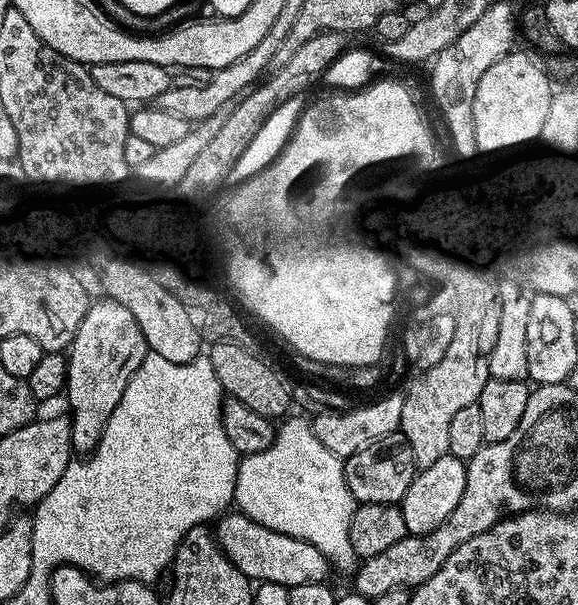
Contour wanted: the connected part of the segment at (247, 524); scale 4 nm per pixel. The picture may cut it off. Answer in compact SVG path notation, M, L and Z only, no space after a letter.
M226 513L217 520L216 542L222 552L244 573L247 579L255 584L275 583L285 587L295 587L305 583L324 583L332 575L328 557L303 539L288 537L288 533L276 533L276 529L268 529L268 525L260 525L241 513Z

